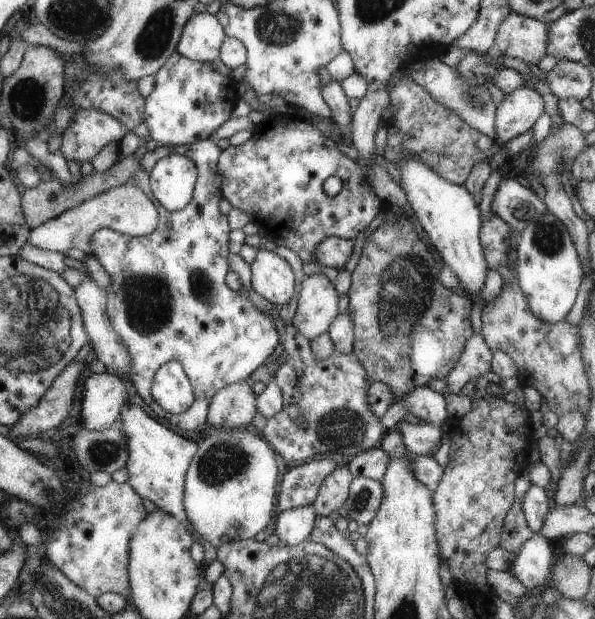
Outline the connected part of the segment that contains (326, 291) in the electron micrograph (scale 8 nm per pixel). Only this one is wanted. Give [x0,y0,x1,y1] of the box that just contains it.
[291,271,338,341]

